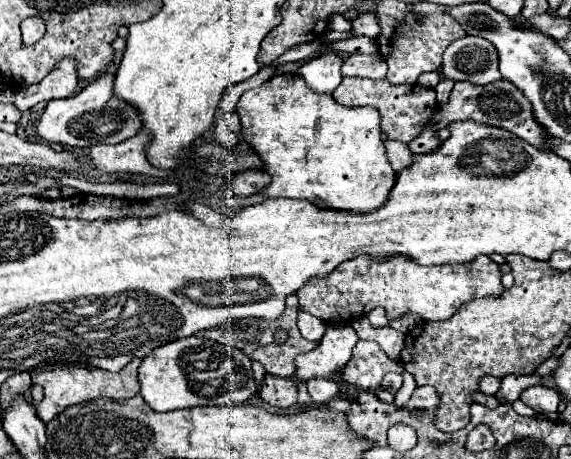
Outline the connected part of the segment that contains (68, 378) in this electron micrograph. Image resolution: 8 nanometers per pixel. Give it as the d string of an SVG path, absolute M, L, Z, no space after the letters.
M131 359L121 371L111 373L105 369L89 369L74 365L65 365L56 367L55 369L43 370L33 375L31 383L43 385L45 397L41 401L41 405L37 407L37 415L41 417L41 421L51 421L53 417L57 417L65 407L73 405L73 403L85 403L91 399L99 399L99 397L107 397L107 399L129 399L133 395L139 393L139 383L137 383L137 369L139 369L141 359Z

